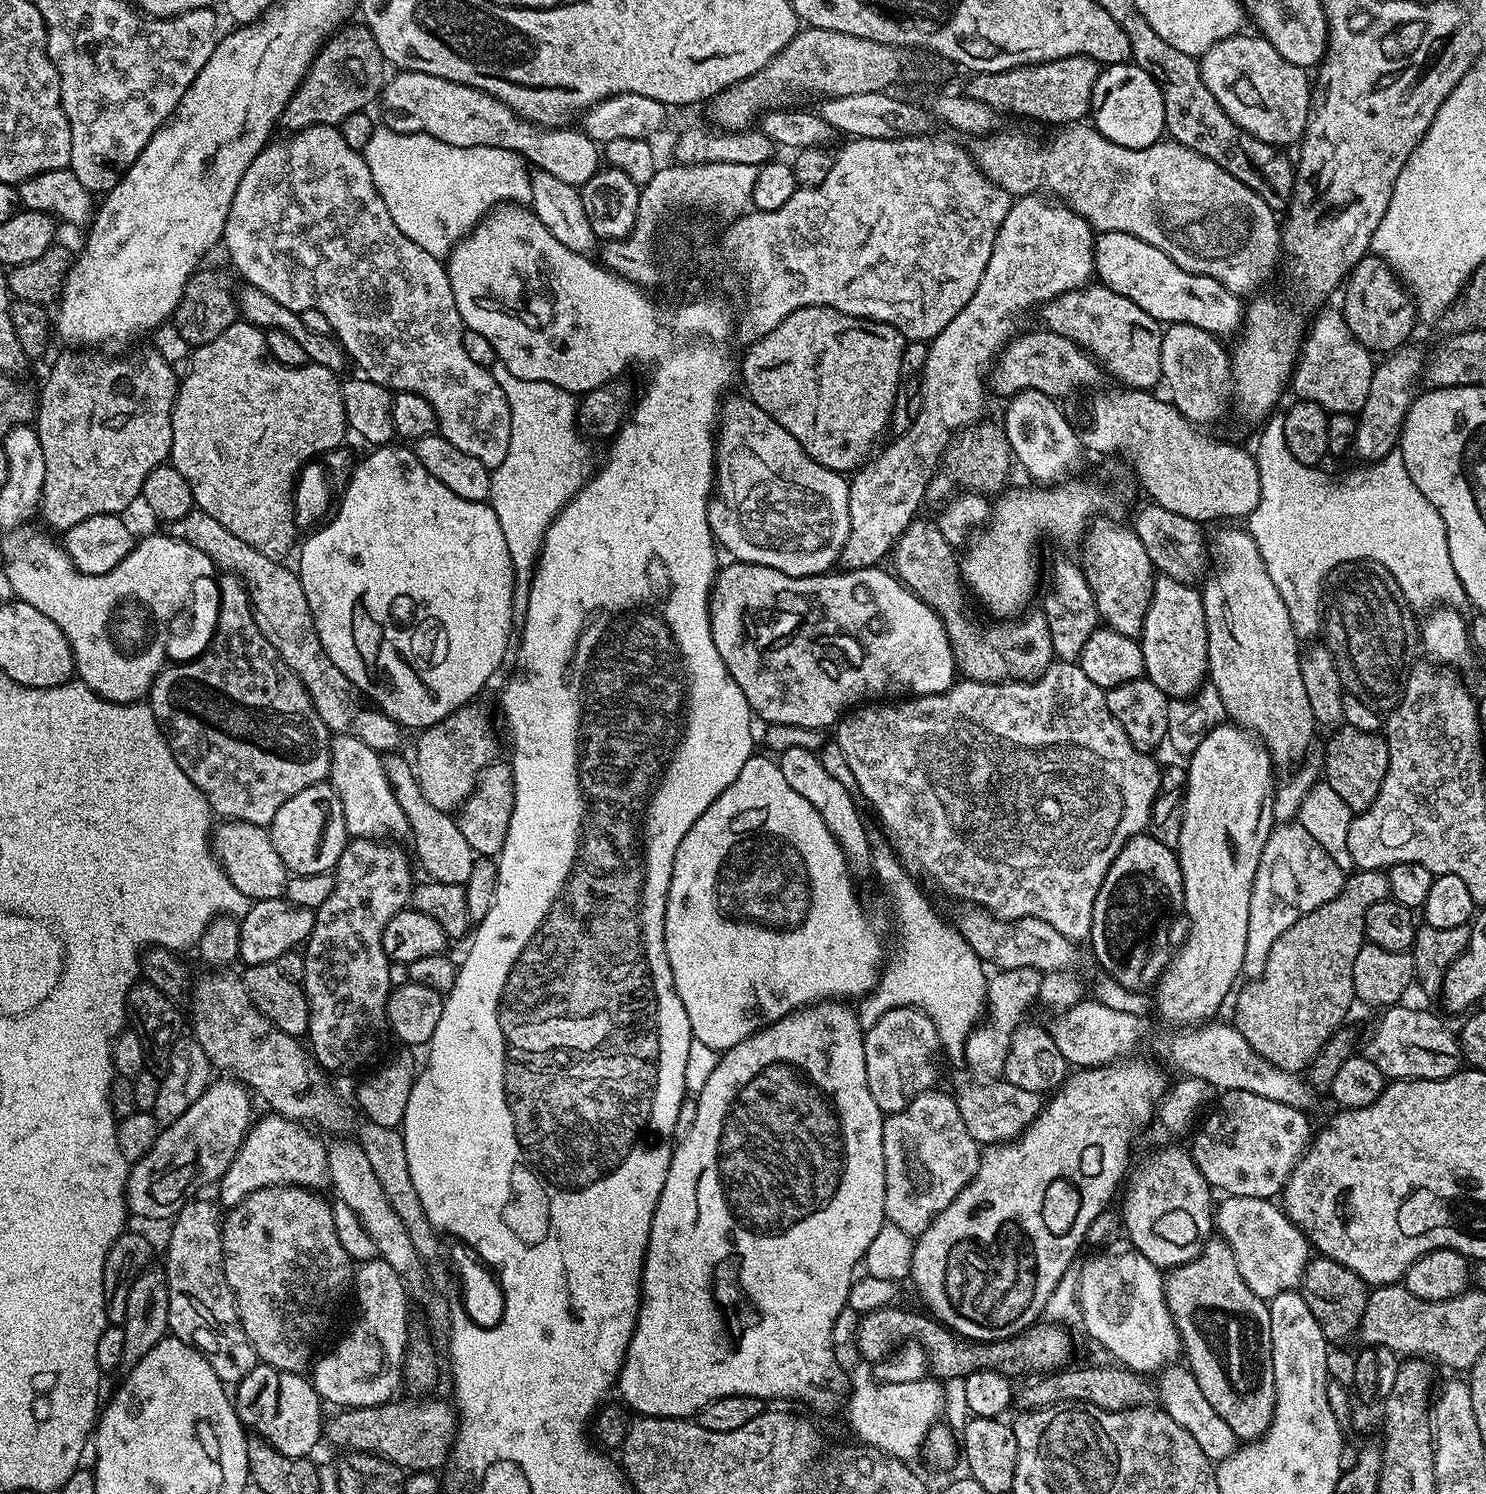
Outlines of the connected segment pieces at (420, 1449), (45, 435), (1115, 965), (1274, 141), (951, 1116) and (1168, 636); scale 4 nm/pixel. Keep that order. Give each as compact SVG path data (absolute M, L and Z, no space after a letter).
M432 1398L412 1399L416 1400L397 1399L395 1402L379 1404L373 1408L350 1408L337 1411L340 1412L337 1416L327 1417L322 1429L323 1435L336 1447L336 1450L373 1452L375 1456L386 1458L409 1473L436 1472L447 1465L448 1457L452 1454L452 1443L456 1441L458 1413L449 1401L447 1404L444 1400L428 1400Z
M64 350L64 353L52 364L48 377L44 380L44 389L39 389L38 403L34 417L34 427L40 445L42 446L42 458L44 459L44 485L40 491L40 502L38 513L52 528L57 528L60 534L69 528L78 526L86 518L94 518L98 514L127 513L127 508L132 503L141 499L140 491L146 482L146 474L154 470L159 464L165 463L172 455L172 407L176 401L176 390L178 387L178 372L164 361L160 352L136 352L133 356L124 356L121 360L111 360L108 356L99 356L96 350Z
M1150 834L1130 838L1126 846L1122 846L1118 858L1114 858L1098 890L1098 898L1094 898L1090 945L1097 962L1108 971L1105 973L1122 986L1133 990L1144 990L1148 983L1149 987L1157 979L1166 960L1164 943L1168 940L1168 927L1176 915L1181 915L1183 906L1184 879L1179 855Z
M1237 34L1222 42L1214 42L1214 46L1210 46L1210 50L1206 50L1204 55L1199 57L1200 77L1202 82L1206 82L1206 90L1210 90L1210 94L1218 98L1218 106L1226 110L1228 117L1254 138L1273 146L1299 145L1304 139L1306 122L1312 105L1312 84L1309 73L1294 66L1294 62L1286 62L1286 58L1282 58L1282 54L1278 54L1278 50L1274 50L1274 46L1270 46L1270 42L1263 36L1244 35Z
M936 1091L916 1093L905 1108L885 1115L882 1126L882 1150L886 1166L884 1214L887 1223L906 1230L906 1234L913 1238L928 1229L932 1219L942 1214L942 1210L946 1210L954 1198L958 1198L960 1191L974 1179L980 1168L981 1145L970 1138L970 1130L966 1130L966 1122L962 1122L962 1114L956 1105L956 1096Z
M1160 574L1152 586L1152 601L1146 610L1139 641L1146 678L1169 698L1187 698L1208 676L1208 627L1204 598L1192 584L1183 584Z

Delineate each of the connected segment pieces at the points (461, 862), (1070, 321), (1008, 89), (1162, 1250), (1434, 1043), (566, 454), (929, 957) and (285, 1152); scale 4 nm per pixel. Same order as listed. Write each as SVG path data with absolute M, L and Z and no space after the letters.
M401 754L389 755L384 760L384 769L387 772L388 781L391 782L392 789L395 791L395 798L398 800L398 804L408 820L408 830L409 833L412 832L418 860L427 872L425 875L429 879L440 881L443 884L466 884L476 861L475 852L466 838L463 837L457 819L451 813L440 811L437 807L431 807L430 804L426 802L423 789L416 783L415 769L411 761L409 759L407 761L400 755Z
M1092 282L1055 296L1039 312L1047 331L1070 338L1070 342L1084 349L1107 375L1109 372L1114 379L1121 380L1125 389L1152 390L1155 384L1161 383L1162 325L1150 318L1142 306L1134 306L1130 298L1122 298L1122 294L1114 294L1114 290Z
M1071 56L1047 60L1045 64L1027 64L1021 68L1012 68L1008 72L999 72L992 80L992 109L998 113L1021 112L1032 120L1042 120L1052 126L1067 126L1083 121L1089 115L1094 94L1094 82L1098 82L1102 65L1089 56Z
M1164 1148L1152 1161L1148 1164L1148 1169L1140 1168L1136 1172L1136 1177L1132 1180L1132 1189L1124 1196L1124 1205L1121 1206L1120 1212L1124 1215L1122 1217L1122 1228L1126 1233L1128 1231L1127 1243L1131 1247L1136 1248L1144 1255L1144 1257L1153 1264L1156 1268L1161 1270L1171 1270L1182 1266L1183 1264L1189 1264L1192 1260L1195 1260L1197 1256L1201 1255L1205 1251L1206 1245L1214 1232L1214 1196L1213 1189L1208 1187L1206 1178L1202 1178L1202 1174L1198 1170L1198 1166L1192 1161L1191 1155L1187 1151L1184 1152L1180 1148Z
M1391 1005L1379 1015L1381 1018L1365 1040L1362 1054L1391 1081L1441 1080L1459 1071L1463 1053L1457 1035L1451 1033L1436 1015L1406 1005Z
M499 362L490 371L510 406L510 450L499 466L491 469L488 500L498 514L498 526L502 526L513 565L520 566L523 560L531 561L537 555L545 529L593 475L592 452L576 426L578 400L573 393L550 382L514 378Z
M873 831L869 835L868 852L872 856L877 882L892 899L892 912L896 915L896 953L892 961L890 956L883 965L876 987L859 1001L860 1026L866 1030L891 1008L911 1006L919 1008L931 1018L945 1049L959 1049L985 1011L989 982L989 977L984 976L985 965L955 927L949 923L947 925L932 909L883 831Z
M275 1114L267 1115L261 1120L259 1117L251 1125L234 1162L230 1162L226 1174L220 1176L219 1203L225 1209L238 1206L247 1196L263 1188L295 1186L324 1190L329 1187L328 1149L325 1142L319 1140L321 1137L299 1120L288 1120L285 1116Z

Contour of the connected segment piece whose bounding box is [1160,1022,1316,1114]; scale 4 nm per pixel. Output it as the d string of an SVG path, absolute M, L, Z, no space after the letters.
M1205 1022L1199 1026L1180 1026L1160 1044L1160 1056L1180 1074L1194 1079L1204 1079L1216 1090L1246 1090L1250 1094L1262 1094L1274 1102L1294 1106L1299 1112L1311 1113L1316 1104L1316 1092L1303 1079L1303 1075L1287 1072L1271 1064L1252 1049L1244 1035L1231 1023Z

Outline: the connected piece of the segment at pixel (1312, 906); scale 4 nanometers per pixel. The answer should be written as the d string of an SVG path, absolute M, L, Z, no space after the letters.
M1293 822L1291 824L1276 824L1273 827L1272 833L1266 838L1266 846L1262 850L1262 858L1258 862L1258 870L1254 874L1254 882L1252 883L1252 893L1250 894L1250 918L1248 919L1248 933L1246 934L1246 954L1244 955L1244 961L1242 962L1242 973L1249 981L1259 980L1260 976L1266 970L1266 962L1268 961L1268 955L1270 954L1270 946L1274 946L1274 942L1278 942L1278 938L1282 938L1282 934L1286 930L1290 930L1290 926L1294 926L1294 922L1298 922L1306 914L1310 914L1314 910L1318 910L1326 902L1330 902L1339 894L1344 888L1344 881L1346 879L1345 869L1340 868L1338 862L1334 860L1318 844L1317 839L1313 837L1306 830L1305 826L1302 826L1299 822Z

